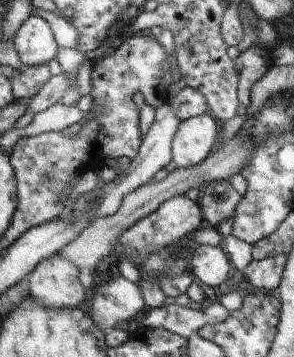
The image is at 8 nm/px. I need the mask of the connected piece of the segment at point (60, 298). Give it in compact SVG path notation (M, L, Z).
M61 255L41 260L28 275L29 294L49 308L85 306L89 293L79 281L79 269Z

